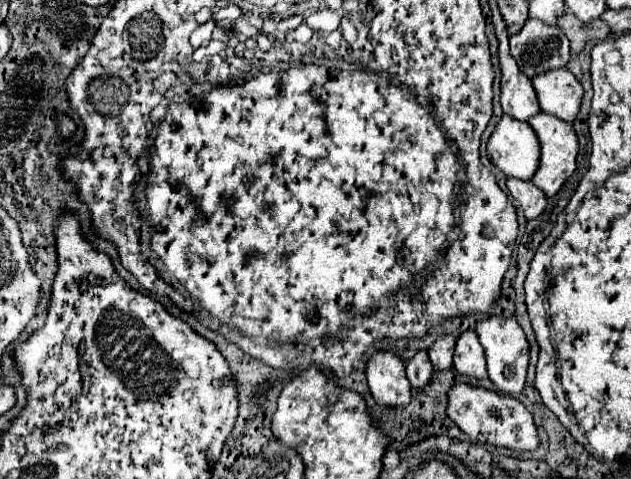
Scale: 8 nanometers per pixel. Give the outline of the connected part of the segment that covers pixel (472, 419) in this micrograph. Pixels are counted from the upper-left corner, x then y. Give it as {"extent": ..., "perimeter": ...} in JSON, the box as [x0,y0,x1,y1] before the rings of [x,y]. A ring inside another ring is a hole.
{"extent":[446,383,540,451],"perimeter":[[[458,383],[454,389],[450,389],[450,403],[446,413],[476,443],[488,443],[512,451],[536,451],[540,445],[538,427],[534,425],[532,413],[514,397]]]}

